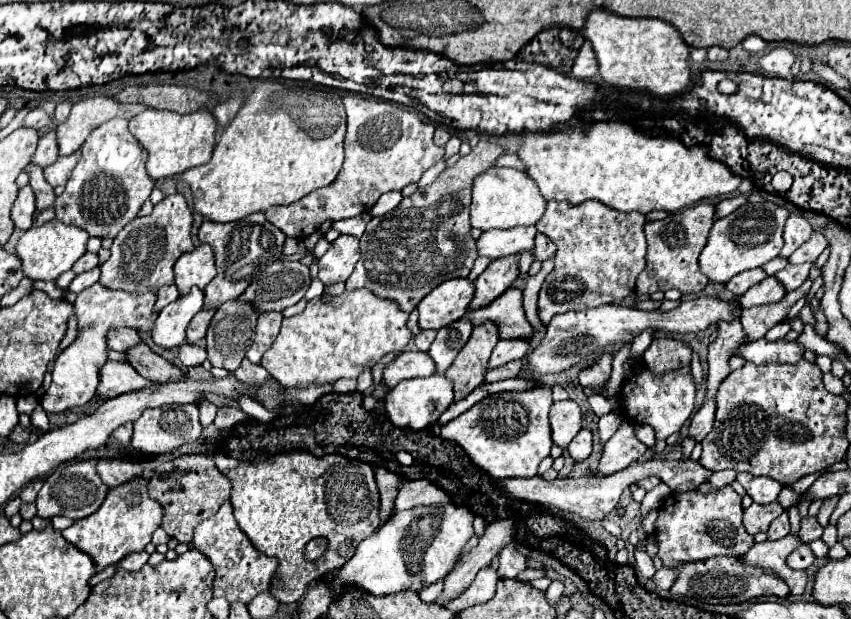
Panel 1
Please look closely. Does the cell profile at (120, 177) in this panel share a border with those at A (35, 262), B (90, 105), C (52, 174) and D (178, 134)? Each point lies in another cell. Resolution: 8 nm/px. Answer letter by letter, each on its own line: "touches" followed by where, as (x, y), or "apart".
A: touches (72, 225)
B: touches (99, 125)
C: touches (73, 167)
D: touches (143, 148)

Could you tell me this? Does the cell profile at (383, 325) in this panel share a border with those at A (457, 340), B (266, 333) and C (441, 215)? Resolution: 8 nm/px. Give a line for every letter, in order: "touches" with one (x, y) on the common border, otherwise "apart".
A: apart
B: touches (272, 342)
C: touches (379, 296)

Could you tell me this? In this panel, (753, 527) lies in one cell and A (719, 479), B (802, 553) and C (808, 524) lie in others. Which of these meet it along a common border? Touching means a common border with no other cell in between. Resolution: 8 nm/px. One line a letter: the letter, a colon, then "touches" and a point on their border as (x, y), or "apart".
A: apart
B: apart
C: apart

